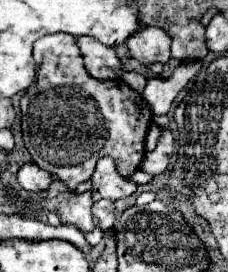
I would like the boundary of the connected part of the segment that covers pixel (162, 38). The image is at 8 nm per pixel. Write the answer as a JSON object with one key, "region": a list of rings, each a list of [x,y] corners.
{"region":[[[140,25],[140,29],[126,39],[126,45],[130,55],[142,65],[166,63],[170,59],[170,35],[160,27]]]}

